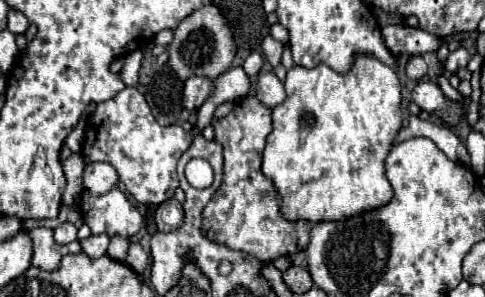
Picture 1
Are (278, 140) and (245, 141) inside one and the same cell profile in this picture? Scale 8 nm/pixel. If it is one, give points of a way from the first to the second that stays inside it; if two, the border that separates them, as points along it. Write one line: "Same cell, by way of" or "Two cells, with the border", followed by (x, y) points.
Two cells, with the border (264, 140), (269, 136), (269, 133), (271, 133), (271, 131), (273, 130), (272, 108)

